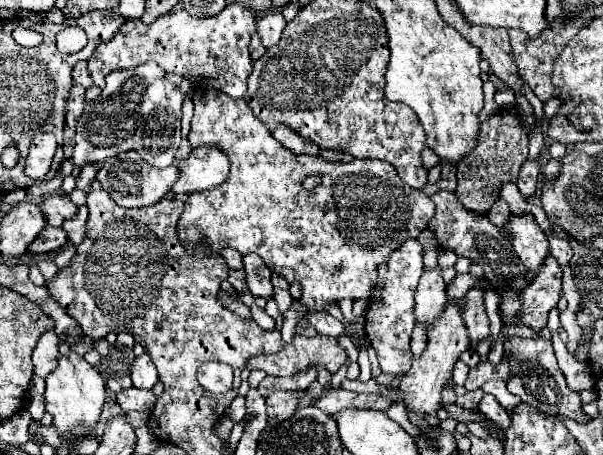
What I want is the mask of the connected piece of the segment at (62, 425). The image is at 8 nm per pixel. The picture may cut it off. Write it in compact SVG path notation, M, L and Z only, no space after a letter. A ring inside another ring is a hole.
M76 353L68 357L58 355L56 369L48 373L44 381L46 381L46 391L44 391L46 411L54 415L54 425L62 435L66 435L78 423L86 423L94 429L106 399L106 383L100 377L100 373L82 355Z

